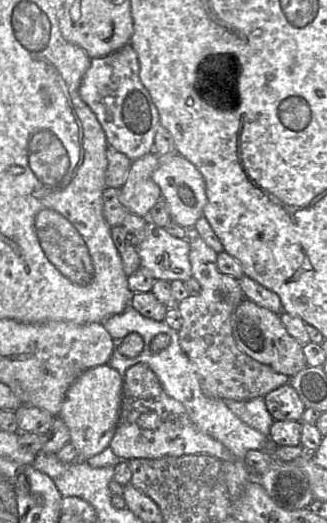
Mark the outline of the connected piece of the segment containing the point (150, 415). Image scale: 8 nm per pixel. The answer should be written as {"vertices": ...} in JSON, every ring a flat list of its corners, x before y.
{"vertices":[[138,363,125,372,120,417,109,448,115,455,126,461,133,458,155,459,190,454,207,454,221,461,235,460,233,453,226,446,203,433,193,423,183,404,165,393,155,373,144,363]]}

